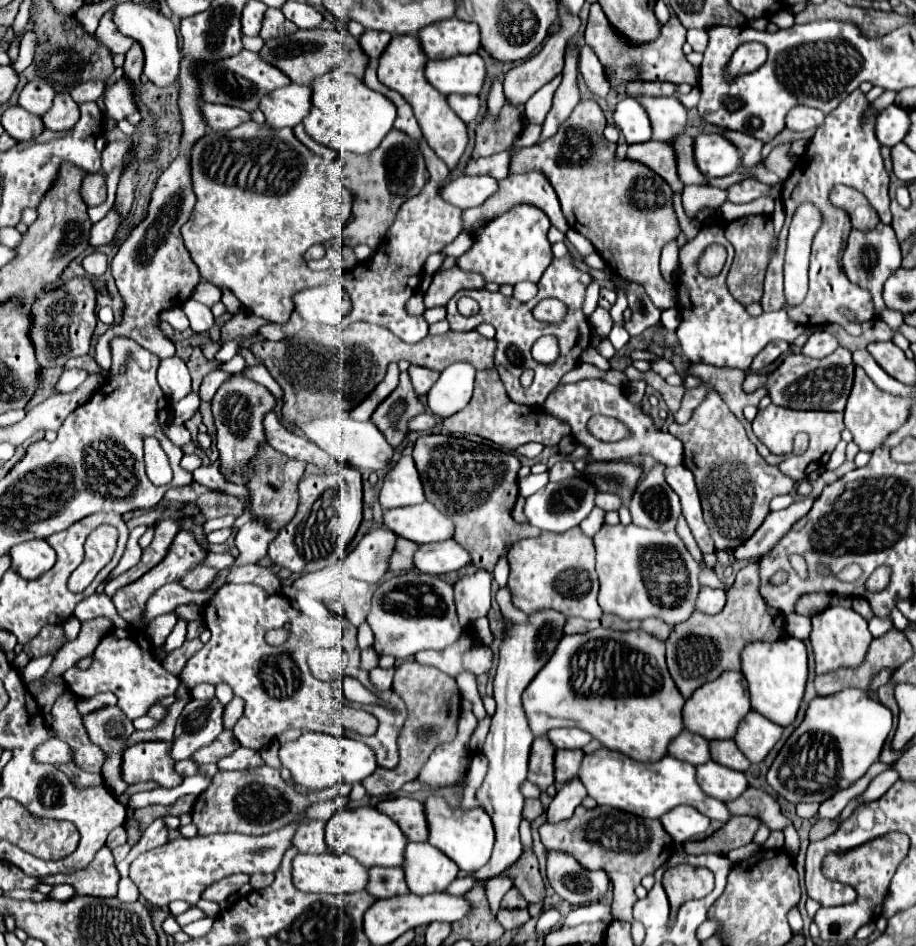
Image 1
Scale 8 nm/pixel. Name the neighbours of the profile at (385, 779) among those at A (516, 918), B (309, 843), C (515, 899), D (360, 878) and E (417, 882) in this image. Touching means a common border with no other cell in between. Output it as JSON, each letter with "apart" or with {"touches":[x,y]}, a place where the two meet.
{"A":"apart","B":"apart","C":"apart","D":"apart","E":"apart"}

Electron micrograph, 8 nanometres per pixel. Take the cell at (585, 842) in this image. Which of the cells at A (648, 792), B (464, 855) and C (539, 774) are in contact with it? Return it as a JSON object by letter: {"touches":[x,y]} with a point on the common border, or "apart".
{"A":{"touches":[628,812]},"B":"apart","C":"apart"}

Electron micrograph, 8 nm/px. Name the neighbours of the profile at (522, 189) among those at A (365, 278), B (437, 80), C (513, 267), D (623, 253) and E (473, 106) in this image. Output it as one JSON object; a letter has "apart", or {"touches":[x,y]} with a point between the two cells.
{"A":{"touches":[463,219]},"B":"apart","C":{"touches":[525,204]},"D":{"touches":[553,190]},"E":"apart"}

